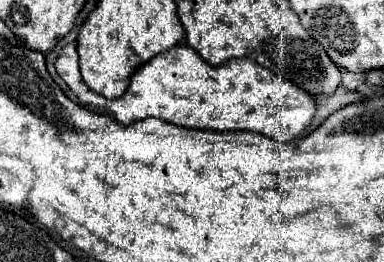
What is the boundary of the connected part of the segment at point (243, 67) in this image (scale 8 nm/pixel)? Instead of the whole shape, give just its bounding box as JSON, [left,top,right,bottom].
[56,43,316,143]

